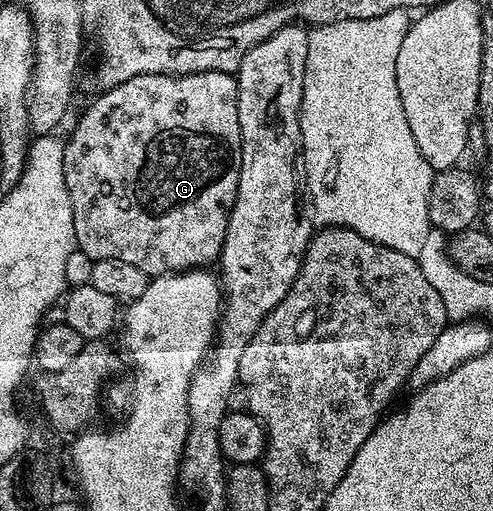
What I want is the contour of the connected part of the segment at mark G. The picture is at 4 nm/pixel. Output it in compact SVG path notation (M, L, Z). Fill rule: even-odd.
M195 72L185 76L142 74L101 93L101 96L81 114L80 121L73 126L72 133L64 140L62 163L66 174L66 190L70 194L74 214L77 249L81 253L84 251L92 262L102 258L118 258L118 262L130 262L130 266L138 266L138 270L145 272L149 278L215 265L219 261L226 238L226 226L230 222L230 210L234 206L240 177L240 127L235 75L230 72Z

